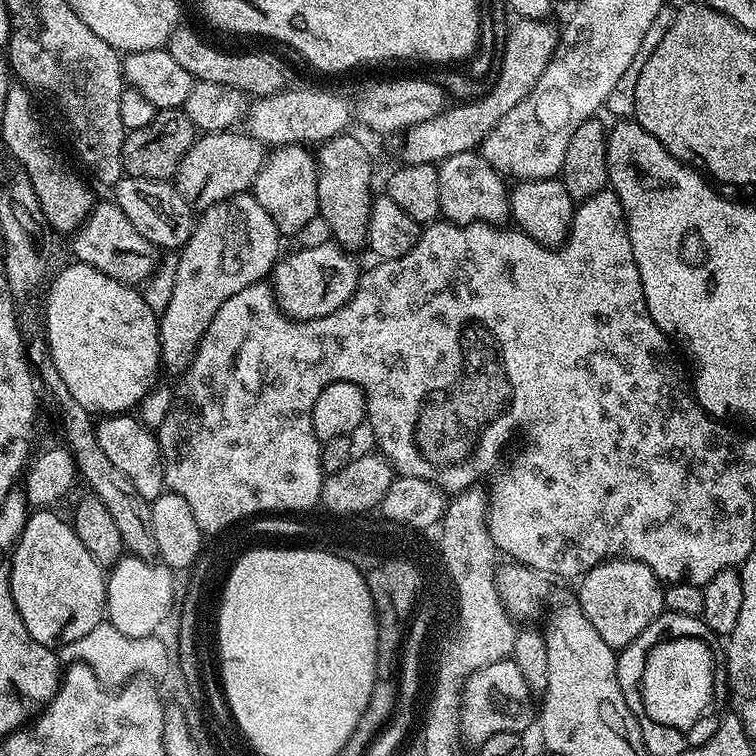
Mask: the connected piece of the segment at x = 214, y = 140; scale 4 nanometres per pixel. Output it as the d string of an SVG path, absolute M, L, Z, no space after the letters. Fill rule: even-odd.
M244 130L205 132L186 150L186 158L178 166L174 183L178 194L197 209L209 208L232 196L239 196L251 189L256 175L262 170L266 159L265 145L260 144Z

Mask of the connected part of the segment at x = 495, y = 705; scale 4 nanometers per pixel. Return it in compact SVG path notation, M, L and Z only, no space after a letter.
M504 659L479 669L475 680L468 685L464 702L464 728L468 736L478 743L486 742L499 732L523 733L523 728L533 727L534 693L526 686L526 678L522 678L522 670L514 661Z

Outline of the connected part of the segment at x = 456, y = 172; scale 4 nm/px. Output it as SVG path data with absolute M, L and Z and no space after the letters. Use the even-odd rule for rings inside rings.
M479 151L463 152L446 158L438 166L438 194L440 214L454 224L495 224L503 225L509 219L509 185L505 177L487 164Z

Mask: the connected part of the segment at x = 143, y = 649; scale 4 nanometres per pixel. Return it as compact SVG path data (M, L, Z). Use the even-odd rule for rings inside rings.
M102 622L90 630L90 634L78 638L78 642L70 642L66 646L58 649L61 661L75 662L90 666L94 674L99 678L100 683L109 689L116 689L134 678L141 671L151 671L157 676L157 669L161 669L164 660L170 652L163 648L163 644L156 643L154 640L136 640L122 630L118 630L114 625Z

